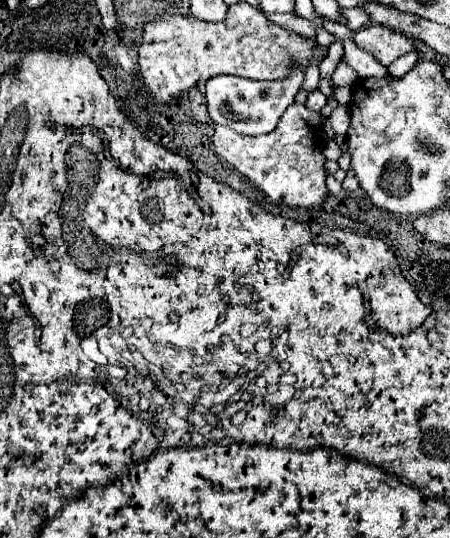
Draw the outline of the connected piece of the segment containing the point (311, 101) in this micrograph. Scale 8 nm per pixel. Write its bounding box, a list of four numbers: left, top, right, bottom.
[306,90,327,112]

